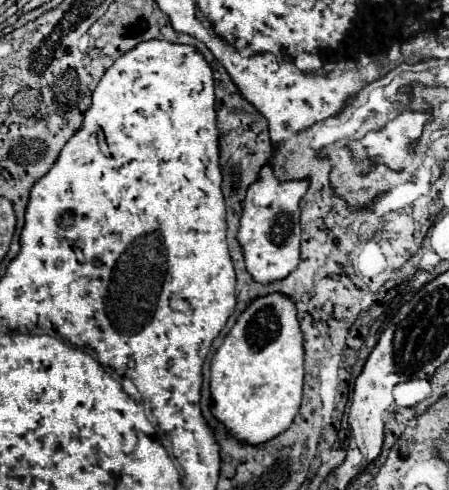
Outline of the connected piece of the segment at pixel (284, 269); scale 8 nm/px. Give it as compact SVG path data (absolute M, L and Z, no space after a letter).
M264 164L258 180L248 188L238 228L246 268L256 282L272 282L288 276L300 260L300 200L310 180L278 180L274 166Z

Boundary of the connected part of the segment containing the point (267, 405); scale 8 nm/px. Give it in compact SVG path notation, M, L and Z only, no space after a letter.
M286 294L258 296L238 316L210 364L212 414L230 428L232 436L248 444L262 444L292 424L302 400L302 342L294 300Z

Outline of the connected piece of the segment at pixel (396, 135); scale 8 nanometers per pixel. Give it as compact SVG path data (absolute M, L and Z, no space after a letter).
M402 112L382 130L368 132L360 142L350 144L356 162L362 164L366 158L374 156L394 170L404 168L406 158L410 156L410 144L422 134L422 126L428 120L430 112Z

